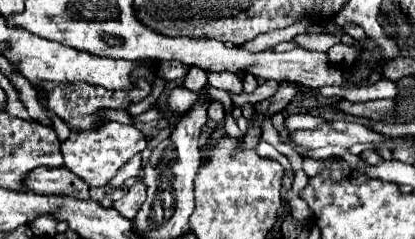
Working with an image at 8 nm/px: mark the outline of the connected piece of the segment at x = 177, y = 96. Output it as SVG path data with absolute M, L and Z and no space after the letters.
M173 87L169 89L167 103L173 113L187 113L193 107L193 101L197 101L197 93L189 91L185 87Z

